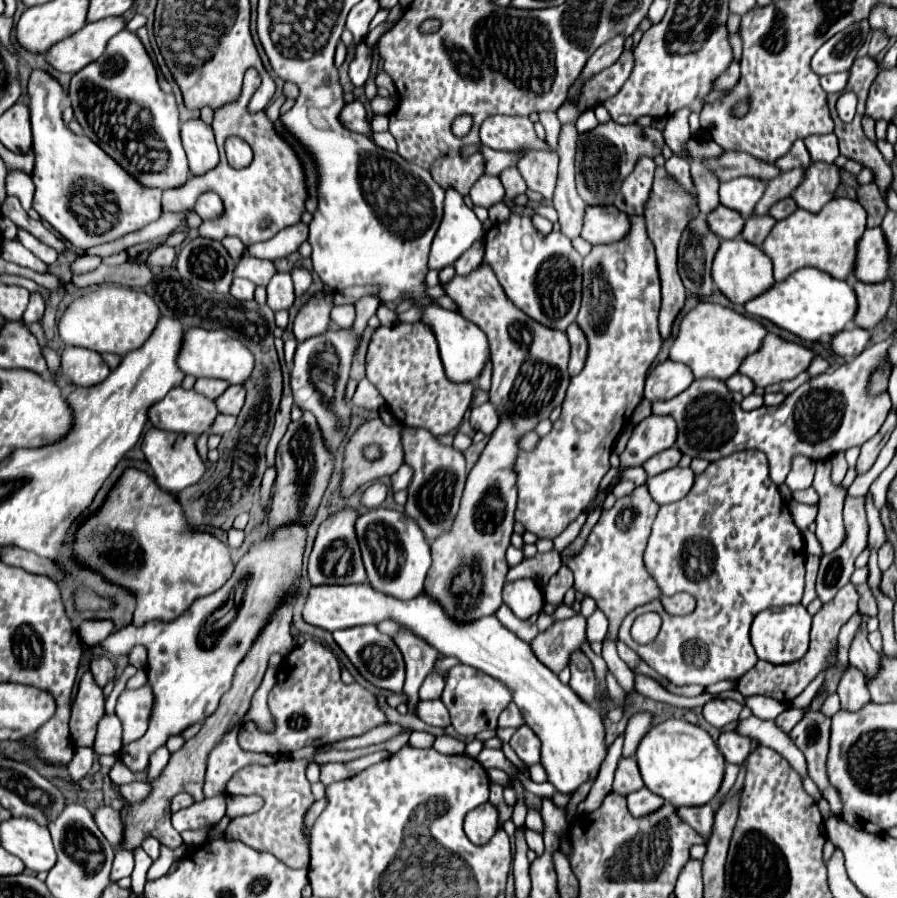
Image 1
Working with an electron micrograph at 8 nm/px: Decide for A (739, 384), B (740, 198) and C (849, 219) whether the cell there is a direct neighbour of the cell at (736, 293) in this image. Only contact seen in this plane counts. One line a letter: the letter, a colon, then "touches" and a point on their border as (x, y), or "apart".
A: apart
B: apart
C: touches (771, 262)

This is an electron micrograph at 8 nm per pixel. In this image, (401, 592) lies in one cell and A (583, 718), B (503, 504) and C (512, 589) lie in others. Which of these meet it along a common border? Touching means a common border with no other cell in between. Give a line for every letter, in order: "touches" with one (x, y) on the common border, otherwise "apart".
A: touches (392, 595)
B: touches (429, 567)
C: apart

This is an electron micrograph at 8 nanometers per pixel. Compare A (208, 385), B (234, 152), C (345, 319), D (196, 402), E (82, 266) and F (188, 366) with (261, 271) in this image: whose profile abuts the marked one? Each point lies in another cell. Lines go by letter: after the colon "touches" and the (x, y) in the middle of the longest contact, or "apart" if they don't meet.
A: apart
B: apart
C: apart
D: apart
E: apart
F: apart

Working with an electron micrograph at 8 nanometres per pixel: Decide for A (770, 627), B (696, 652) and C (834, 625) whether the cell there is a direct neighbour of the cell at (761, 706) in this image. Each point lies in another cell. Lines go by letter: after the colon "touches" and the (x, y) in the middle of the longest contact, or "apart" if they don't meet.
A: apart
B: apart
C: touches (768, 697)

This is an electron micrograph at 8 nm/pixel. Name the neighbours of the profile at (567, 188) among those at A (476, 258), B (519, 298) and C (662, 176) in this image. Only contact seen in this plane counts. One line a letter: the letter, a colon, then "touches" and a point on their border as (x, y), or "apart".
A: apart
B: touches (565, 235)
C: apart

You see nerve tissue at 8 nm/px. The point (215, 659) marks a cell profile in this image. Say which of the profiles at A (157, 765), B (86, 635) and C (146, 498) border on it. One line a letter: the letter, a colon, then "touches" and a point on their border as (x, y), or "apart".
A: touches (151, 753)
B: touches (104, 638)
C: touches (189, 607)

